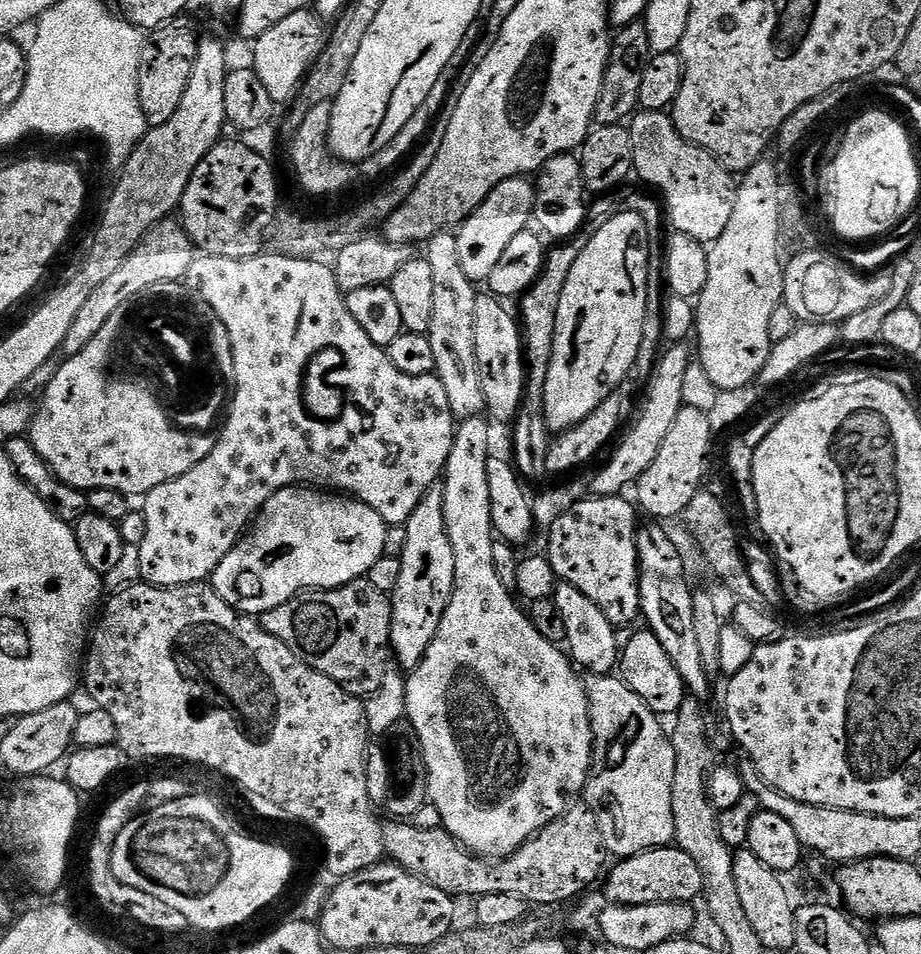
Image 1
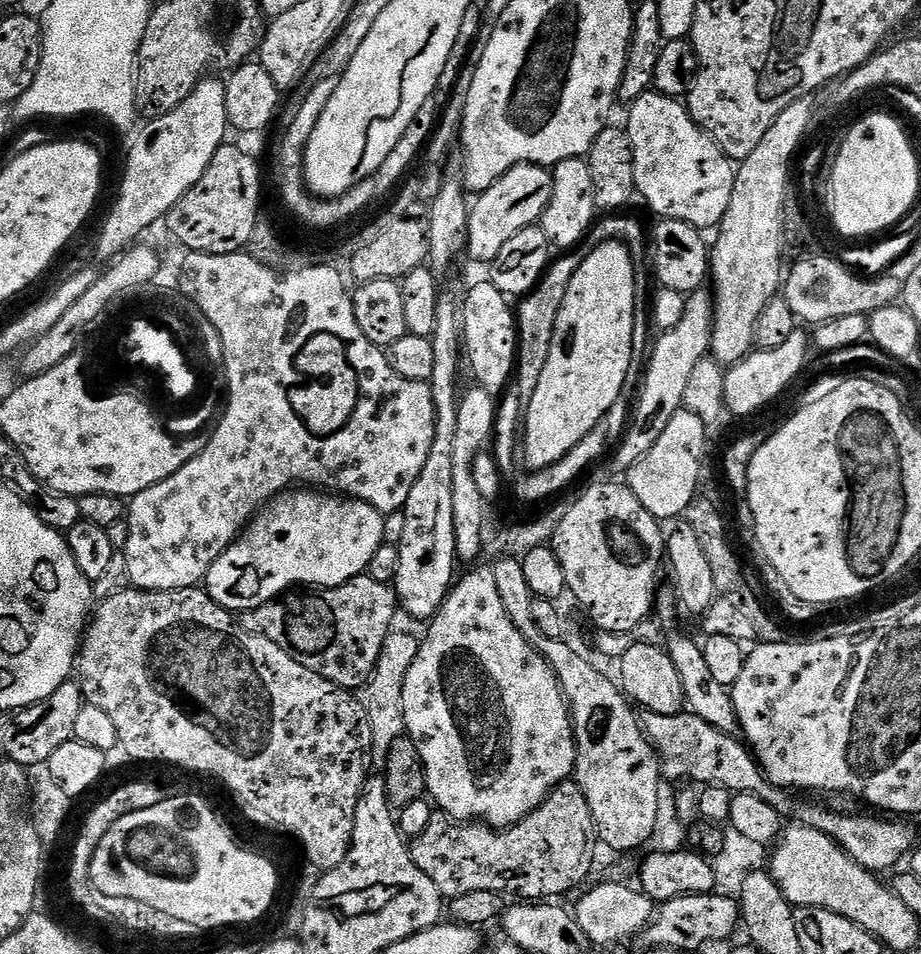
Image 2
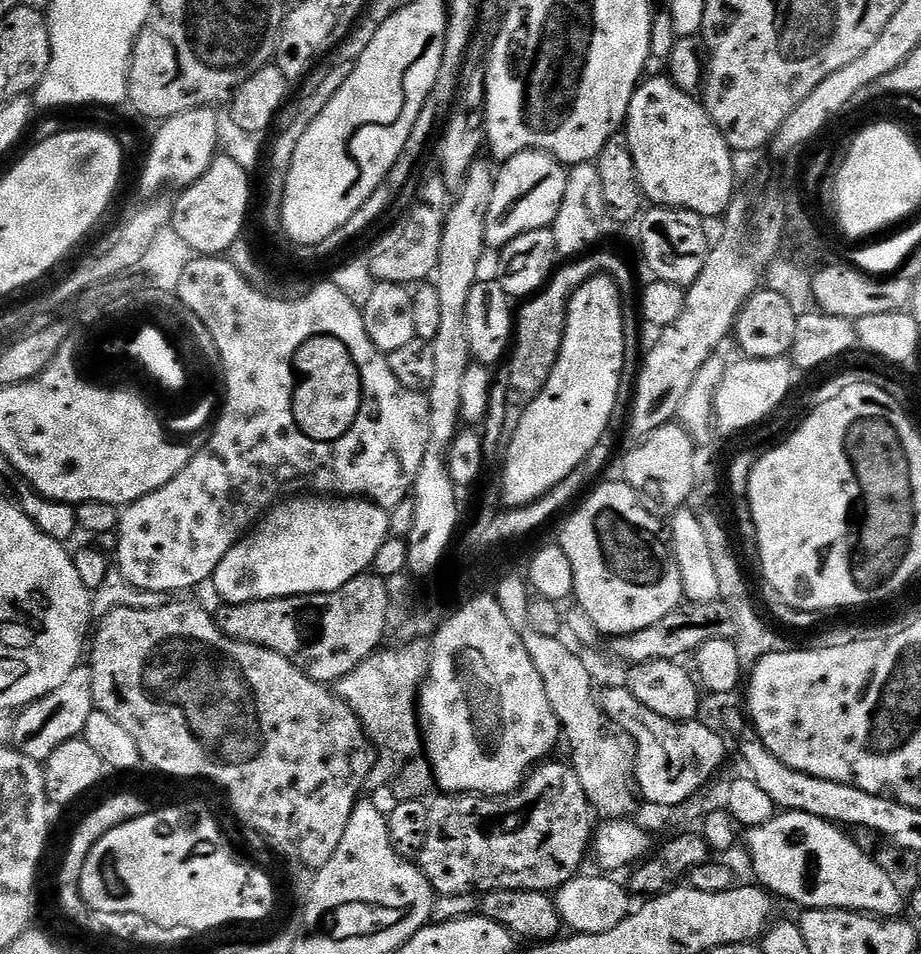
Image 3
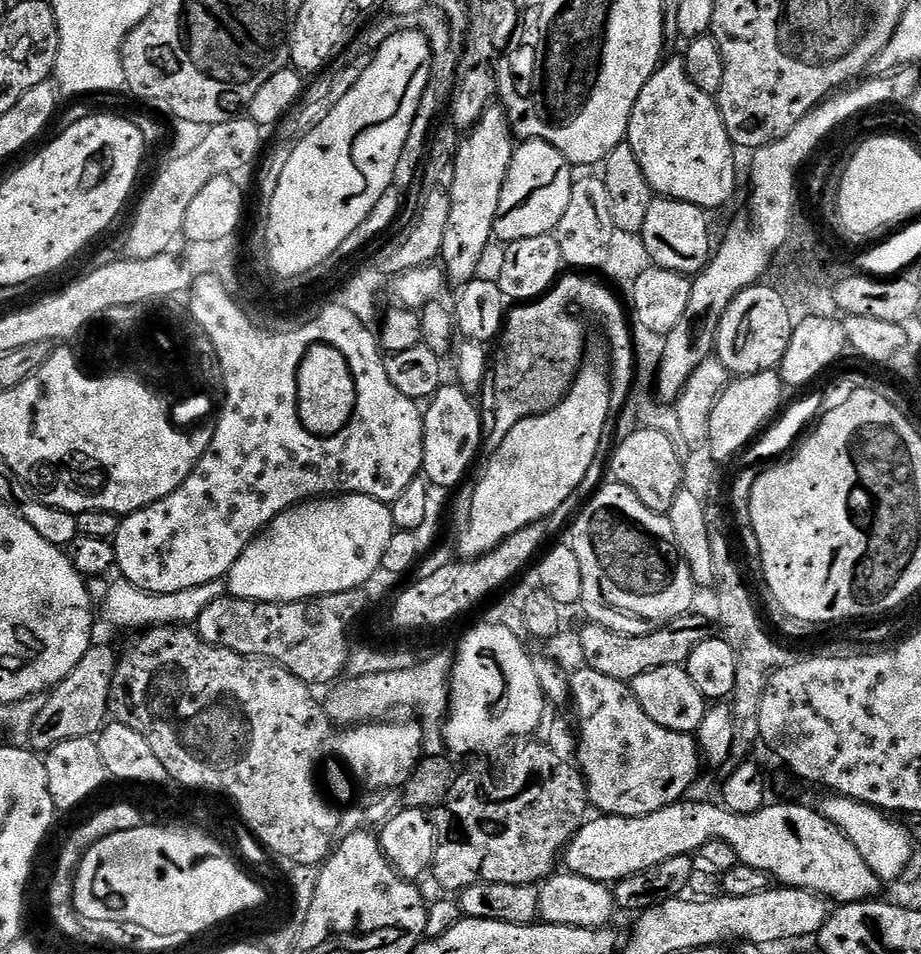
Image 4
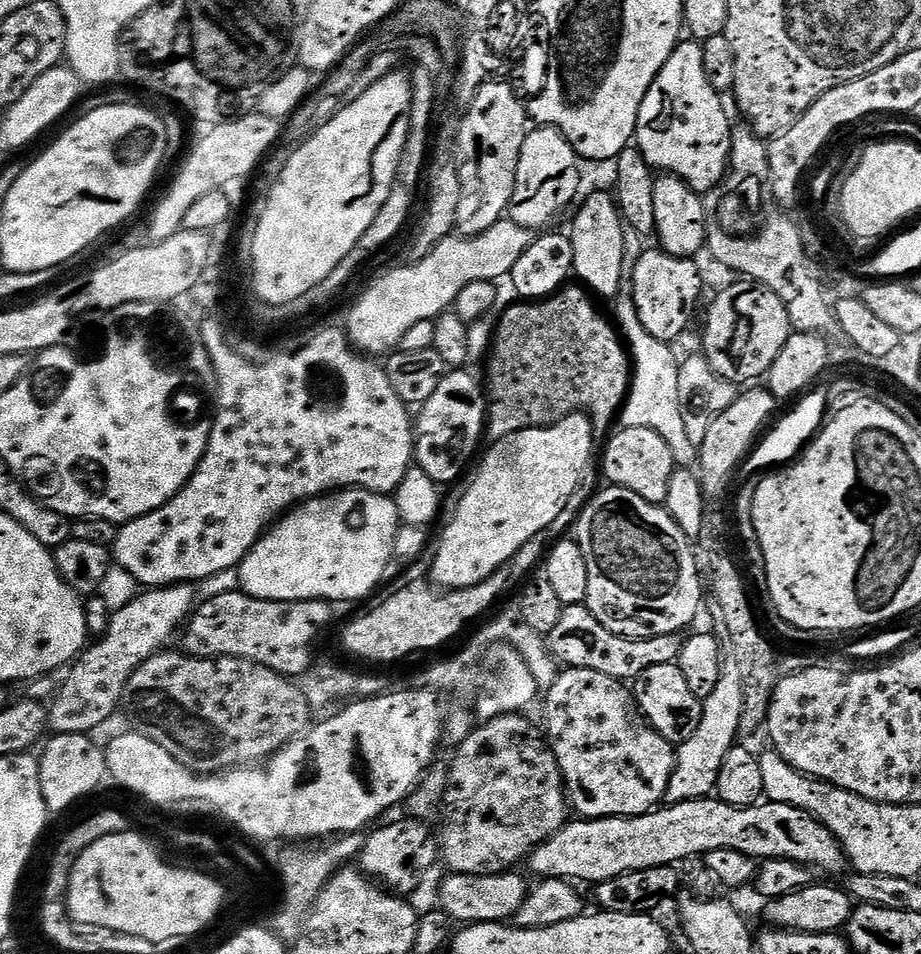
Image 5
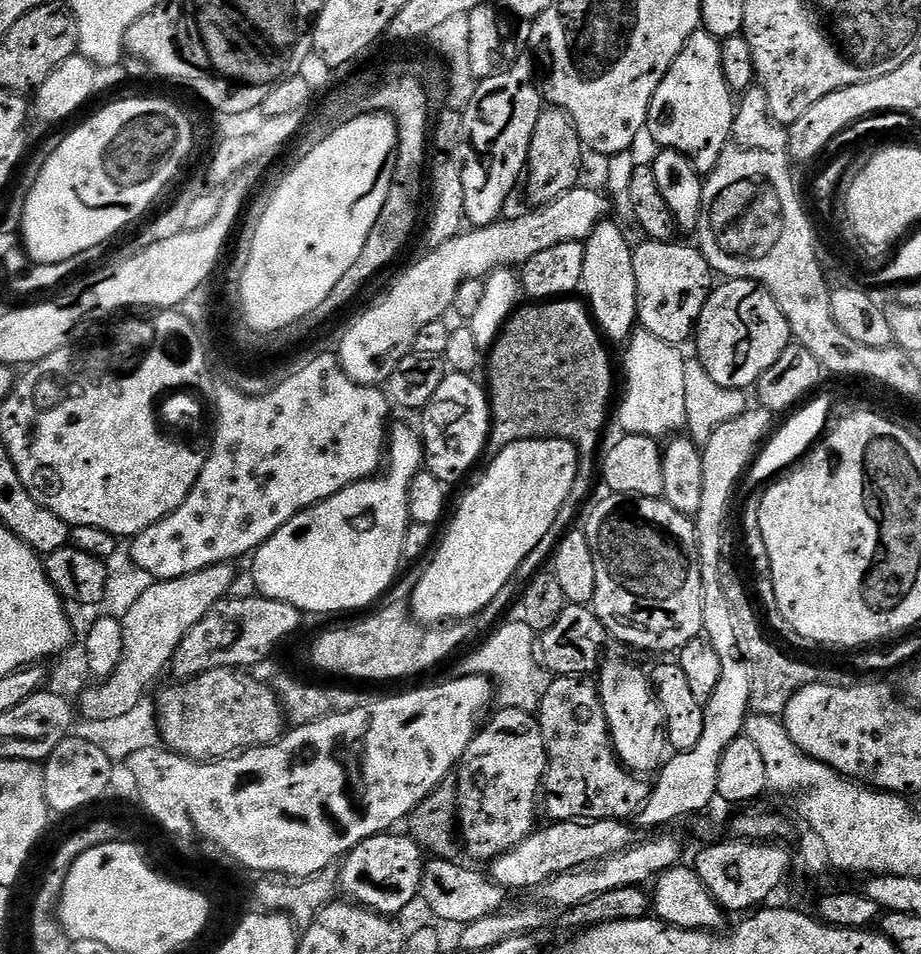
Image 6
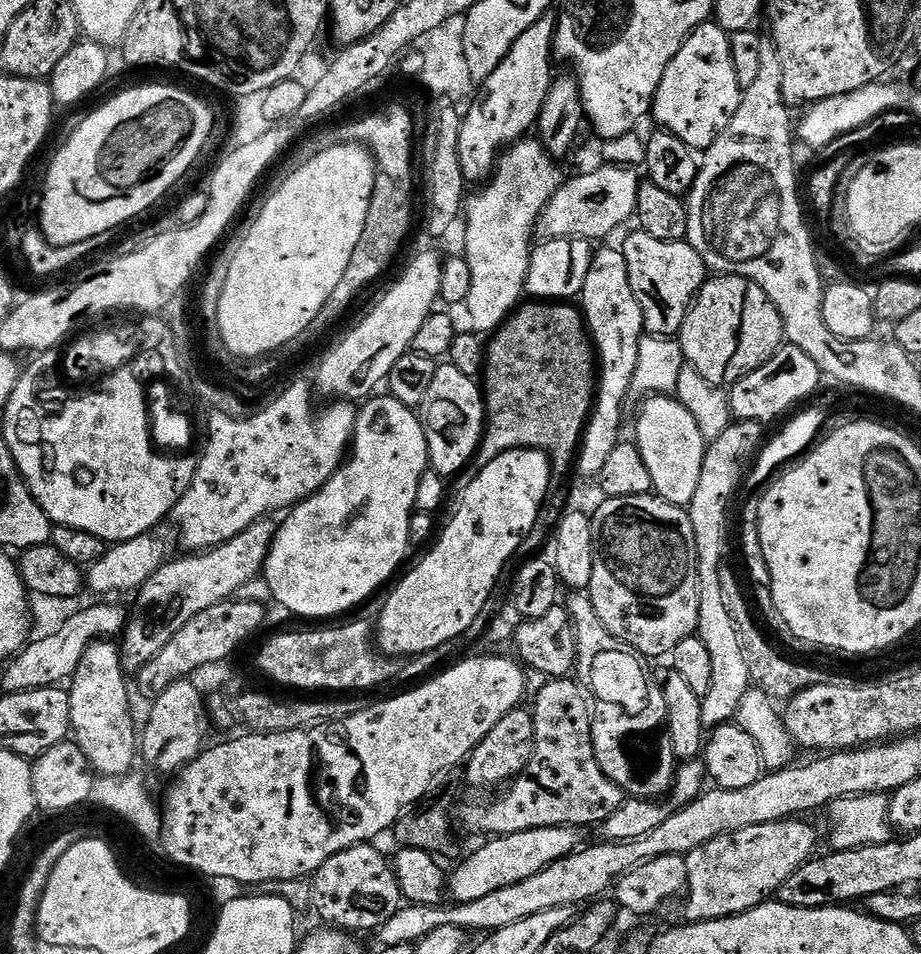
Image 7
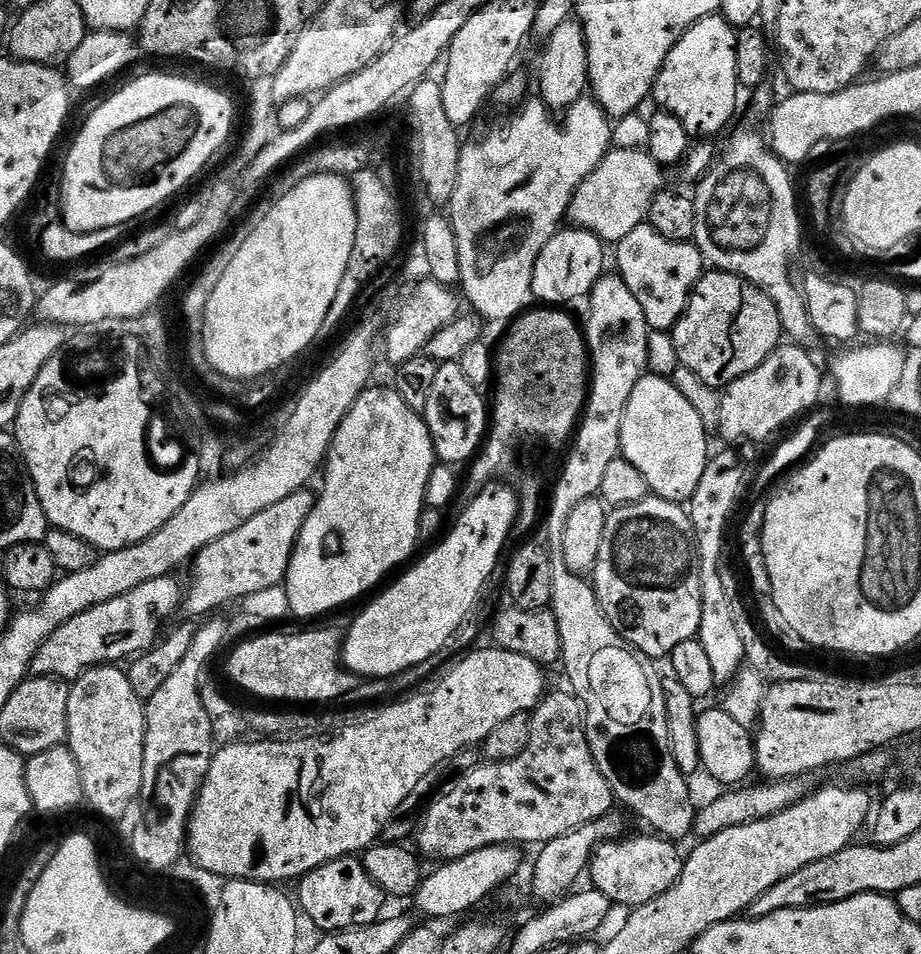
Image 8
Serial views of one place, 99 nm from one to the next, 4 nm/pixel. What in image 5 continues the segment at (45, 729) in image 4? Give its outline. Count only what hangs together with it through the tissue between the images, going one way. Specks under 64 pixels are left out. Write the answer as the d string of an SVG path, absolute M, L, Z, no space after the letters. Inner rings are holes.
M174 584L166 588L153 588L141 591L135 595L128 605L122 605L111 613L108 630L99 637L100 640L89 643L78 659L67 669L68 677L63 678L59 691L51 701L48 708L47 727L56 734L85 734L95 733L95 728L100 728L116 712L116 707L121 707L124 698L124 688L132 672L142 666L155 654L165 647L164 644L172 636L178 624L183 625L189 619L194 605L197 603L197 589L192 584Z

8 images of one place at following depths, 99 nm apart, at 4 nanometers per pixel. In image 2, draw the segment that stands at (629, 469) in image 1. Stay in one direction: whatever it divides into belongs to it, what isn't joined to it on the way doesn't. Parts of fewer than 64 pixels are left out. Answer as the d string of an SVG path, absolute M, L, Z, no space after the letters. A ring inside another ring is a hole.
M701 290L687 293L682 322L678 322L678 326L674 326L668 332L659 333L660 341L657 344L655 341L646 361L644 379L638 389L640 401L637 402L636 413L632 416L633 424L629 426L628 433L625 434L624 441L621 442L620 449L616 452L616 464L621 470L632 468L634 462L638 462L638 458L642 458L646 454L646 450L650 450L650 446L654 446L654 442L658 442L658 437L662 435L662 430L666 430L670 418L674 418L677 410L684 406L686 382L690 382L690 374L694 371L694 366L698 366L698 362L706 359L712 346L713 303L714 296L711 291Z

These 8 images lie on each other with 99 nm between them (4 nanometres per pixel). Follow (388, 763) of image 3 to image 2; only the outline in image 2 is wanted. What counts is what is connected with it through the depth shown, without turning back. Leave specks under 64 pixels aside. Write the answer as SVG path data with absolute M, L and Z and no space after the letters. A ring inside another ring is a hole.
M394 630L390 632L383 643L382 654L371 679L361 689L359 698L363 708L370 718L372 732L372 763L375 769L383 769L389 749L393 742L403 737L405 733L405 716L402 710L402 686L405 684L406 673L417 657L420 649L419 637L406 632Z

